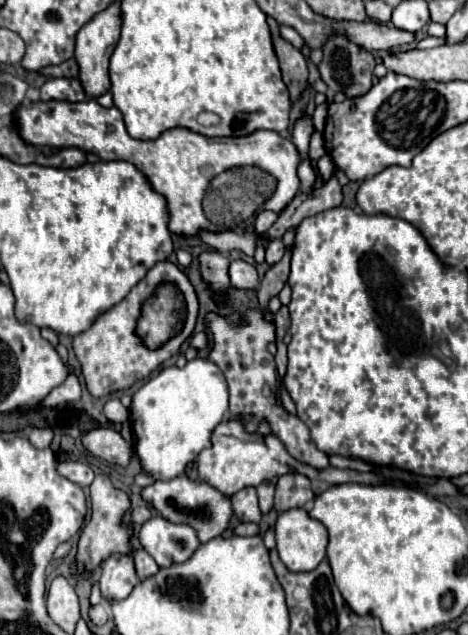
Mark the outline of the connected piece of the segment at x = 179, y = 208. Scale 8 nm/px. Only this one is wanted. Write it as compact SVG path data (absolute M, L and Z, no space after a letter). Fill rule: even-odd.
M96 99L80 103L38 101L32 107L20 107L16 113L16 127L20 137L32 145L78 147L96 153L104 161L122 159L134 163L148 177L154 191L166 197L172 215L168 225L170 231L184 237L196 237L200 231L210 231L210 227L214 227L202 213L202 195L214 175L234 165L256 165L276 177L276 193L266 201L268 209L274 213L282 213L300 189L300 180L296 177L300 155L294 143L276 131L258 129L244 137L204 137L190 129L176 127L164 131L154 141L138 141L128 135L122 113L116 107L106 109L98 105Z

